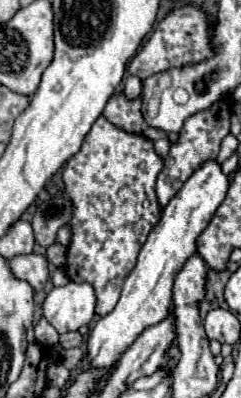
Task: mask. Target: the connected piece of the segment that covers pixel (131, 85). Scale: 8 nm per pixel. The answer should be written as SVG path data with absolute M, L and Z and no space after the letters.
M127 77L125 87L123 87L123 97L125 99L137 99L141 95L141 79L139 77Z

